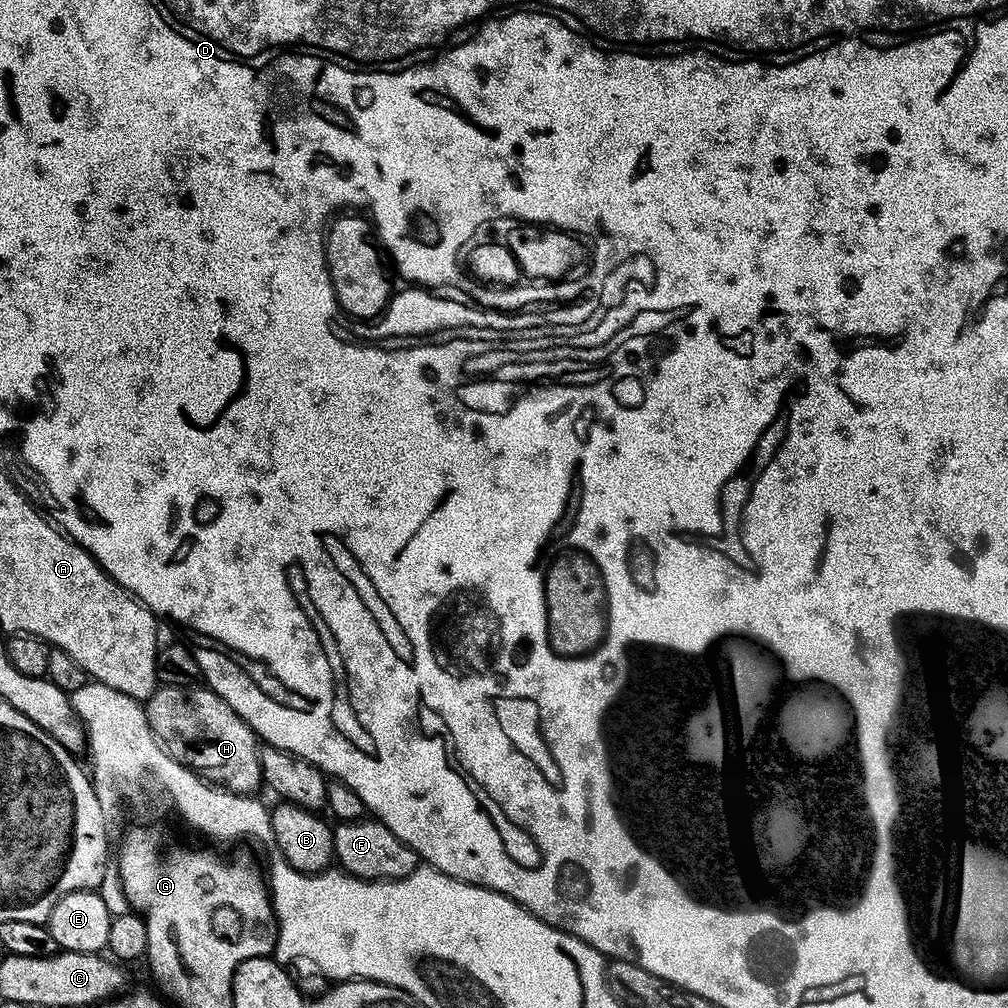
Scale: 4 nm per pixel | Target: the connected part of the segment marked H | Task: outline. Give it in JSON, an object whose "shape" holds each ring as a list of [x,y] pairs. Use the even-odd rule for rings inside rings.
{"shape":[[[167,686],[157,687],[156,691],[152,693],[152,697],[144,704],[144,713],[148,719],[148,725],[150,730],[154,734],[154,738],[163,748],[164,753],[170,758],[174,758],[182,766],[192,769],[197,776],[203,778],[207,783],[217,787],[225,788],[227,792],[238,792],[241,794],[252,794],[257,790],[256,787],[261,787],[262,781],[260,779],[260,749],[261,745],[258,743],[258,737],[255,732],[252,731],[250,725],[247,724],[244,719],[238,714],[234,714],[234,710],[230,710],[230,706],[226,706],[226,702],[222,698],[218,698],[218,694],[213,692],[211,688],[207,686],[197,686],[195,688],[170,688]]]}

